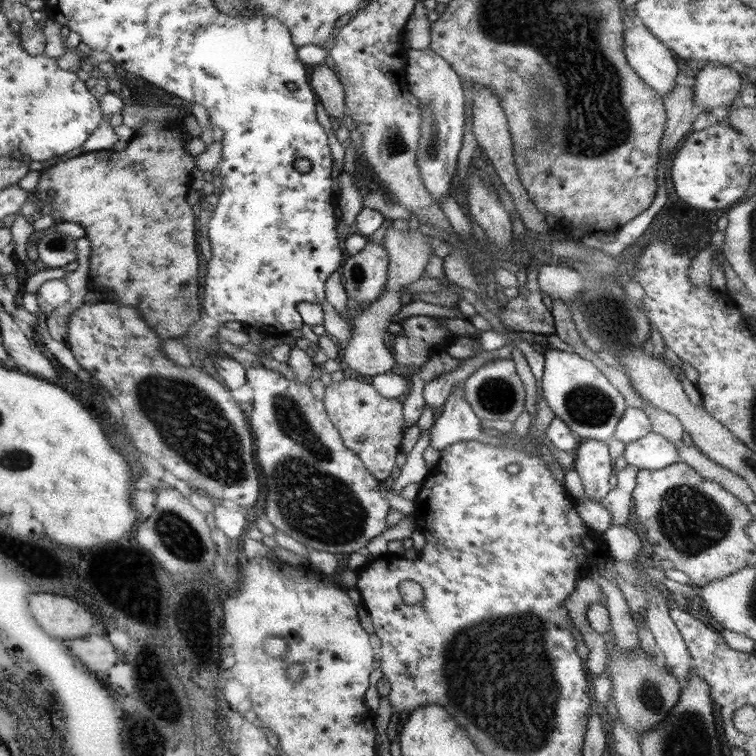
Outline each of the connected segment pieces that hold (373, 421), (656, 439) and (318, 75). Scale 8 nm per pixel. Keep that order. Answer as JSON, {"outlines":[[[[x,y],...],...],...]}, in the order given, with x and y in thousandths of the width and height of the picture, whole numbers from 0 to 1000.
{"outlines":[[[[459,495],[454,504],[438,504],[429,513],[426,533],[456,593],[472,602],[493,632],[513,632],[536,570],[530,528],[507,526],[491,508]]],[[[858,571],[849,579],[825,590],[824,606],[829,615],[869,622],[897,611],[896,595],[880,579]]],[[[430,83],[415,86],[409,94],[407,108],[430,148],[450,161],[454,151],[458,151],[455,116],[443,94]]]]}

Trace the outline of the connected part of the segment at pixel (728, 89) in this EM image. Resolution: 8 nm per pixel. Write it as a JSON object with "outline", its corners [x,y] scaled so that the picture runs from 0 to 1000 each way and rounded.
{"outline":[[[938,85],[919,99],[917,136],[926,148],[939,148],[943,143],[964,143],[979,123],[979,101],[954,85]]]}

